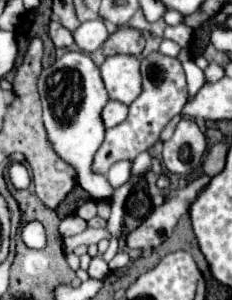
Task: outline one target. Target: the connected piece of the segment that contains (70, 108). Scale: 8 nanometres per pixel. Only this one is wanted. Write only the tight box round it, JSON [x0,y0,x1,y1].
[38,51,112,201]

